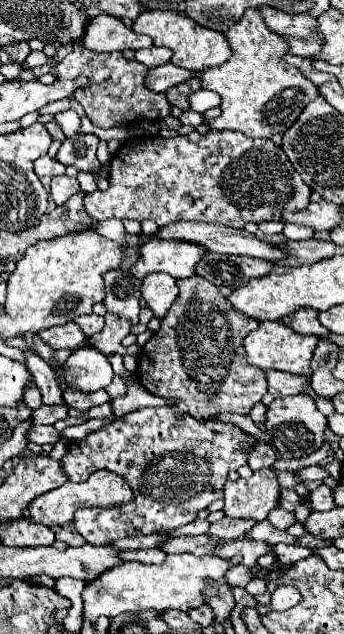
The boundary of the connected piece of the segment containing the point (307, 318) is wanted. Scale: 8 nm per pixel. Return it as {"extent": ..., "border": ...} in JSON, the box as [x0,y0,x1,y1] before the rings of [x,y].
{"extent":[284,308,328,336],"border":[[[300,308],[296,314],[284,318],[284,324],[288,324],[298,334],[314,334],[314,336],[328,334],[328,330],[318,322],[318,310],[312,308]]]}

